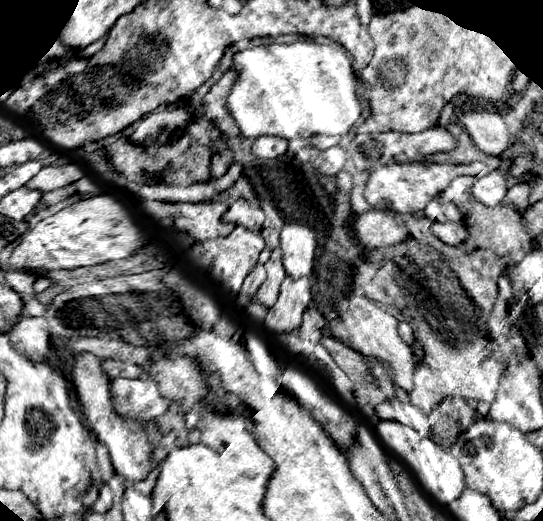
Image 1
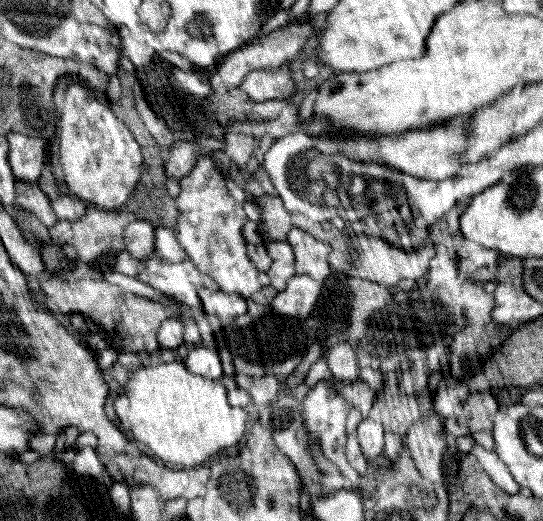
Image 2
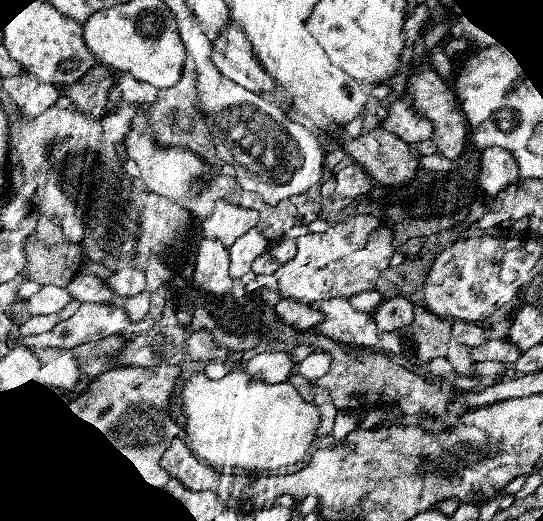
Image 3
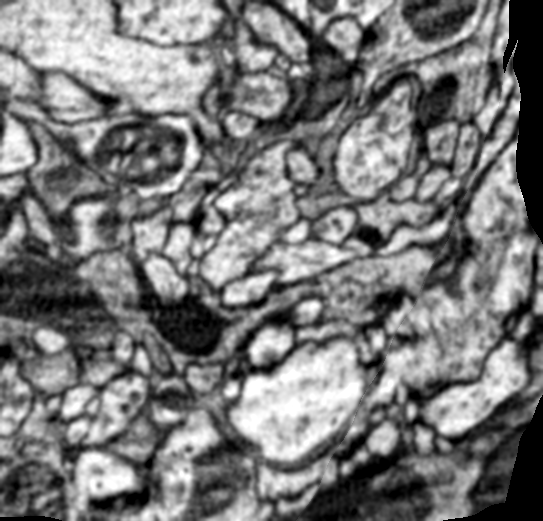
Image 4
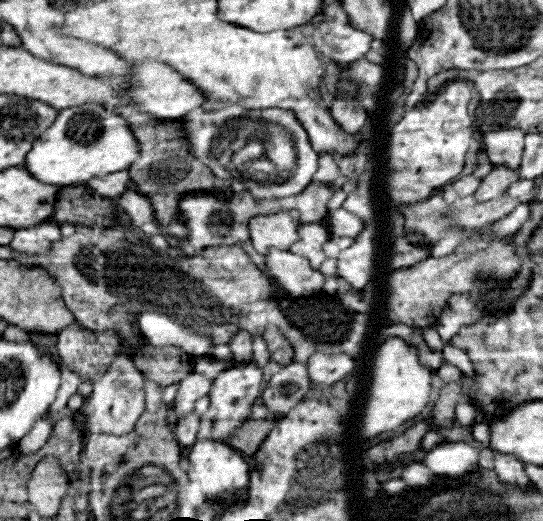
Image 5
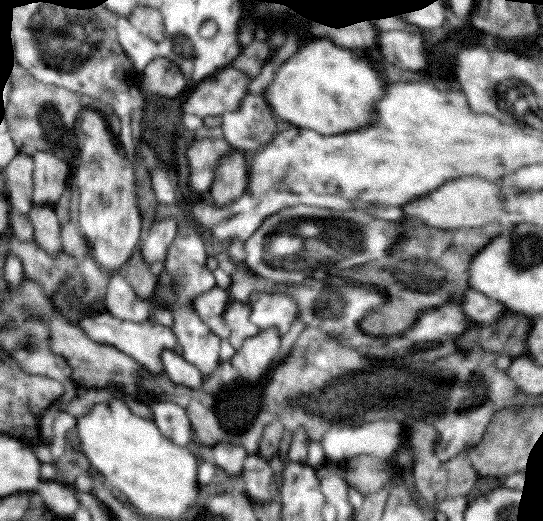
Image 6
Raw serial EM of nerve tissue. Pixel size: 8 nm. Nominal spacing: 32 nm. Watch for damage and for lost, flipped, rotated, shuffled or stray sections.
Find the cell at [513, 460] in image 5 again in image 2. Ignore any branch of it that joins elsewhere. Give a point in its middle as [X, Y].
[34, 372]

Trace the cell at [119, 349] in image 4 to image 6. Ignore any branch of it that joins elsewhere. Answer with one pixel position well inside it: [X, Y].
[299, 445]

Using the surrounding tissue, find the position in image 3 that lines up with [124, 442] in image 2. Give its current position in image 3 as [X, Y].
[259, 480]

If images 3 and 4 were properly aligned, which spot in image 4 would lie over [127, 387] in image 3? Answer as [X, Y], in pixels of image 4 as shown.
[180, 455]

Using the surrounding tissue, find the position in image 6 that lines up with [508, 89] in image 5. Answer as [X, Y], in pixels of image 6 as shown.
[49, 107]

